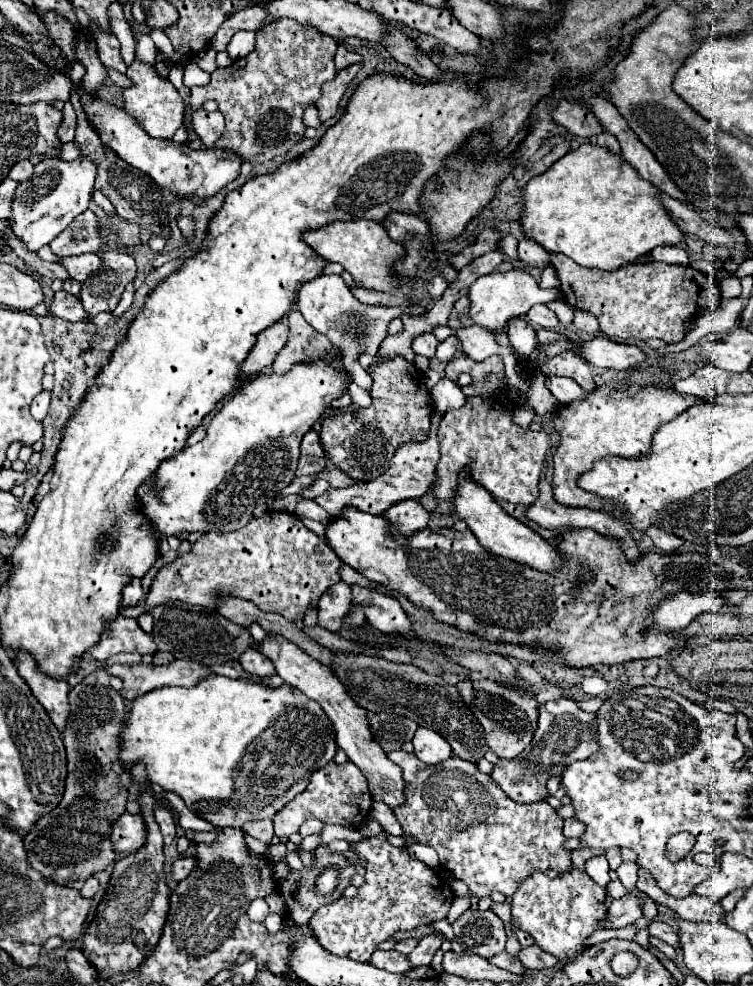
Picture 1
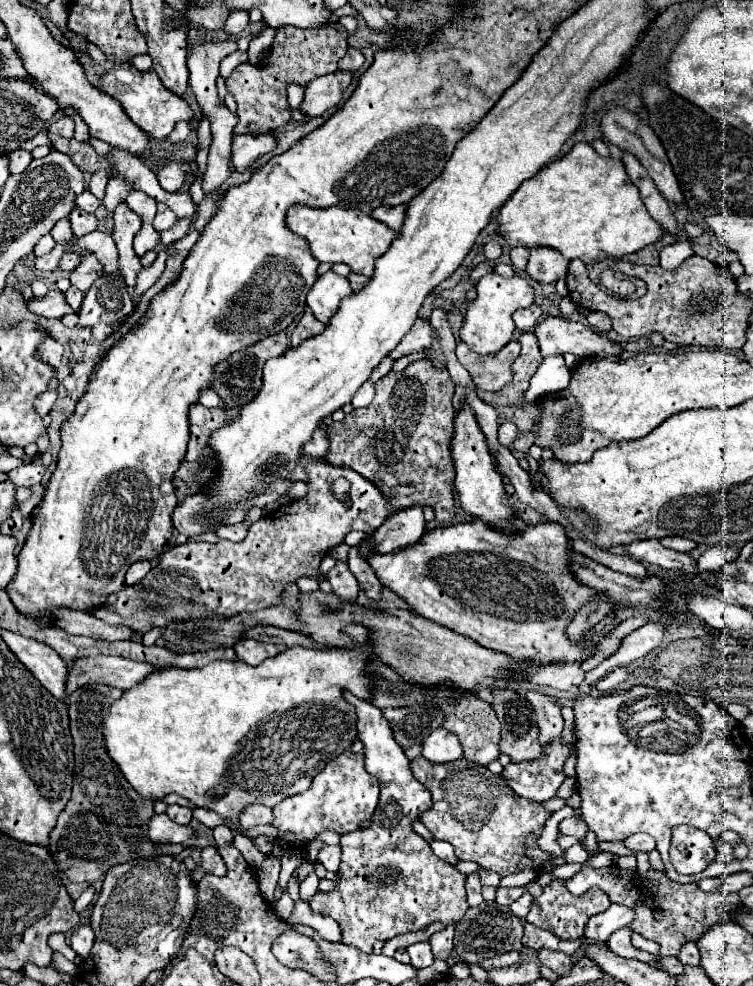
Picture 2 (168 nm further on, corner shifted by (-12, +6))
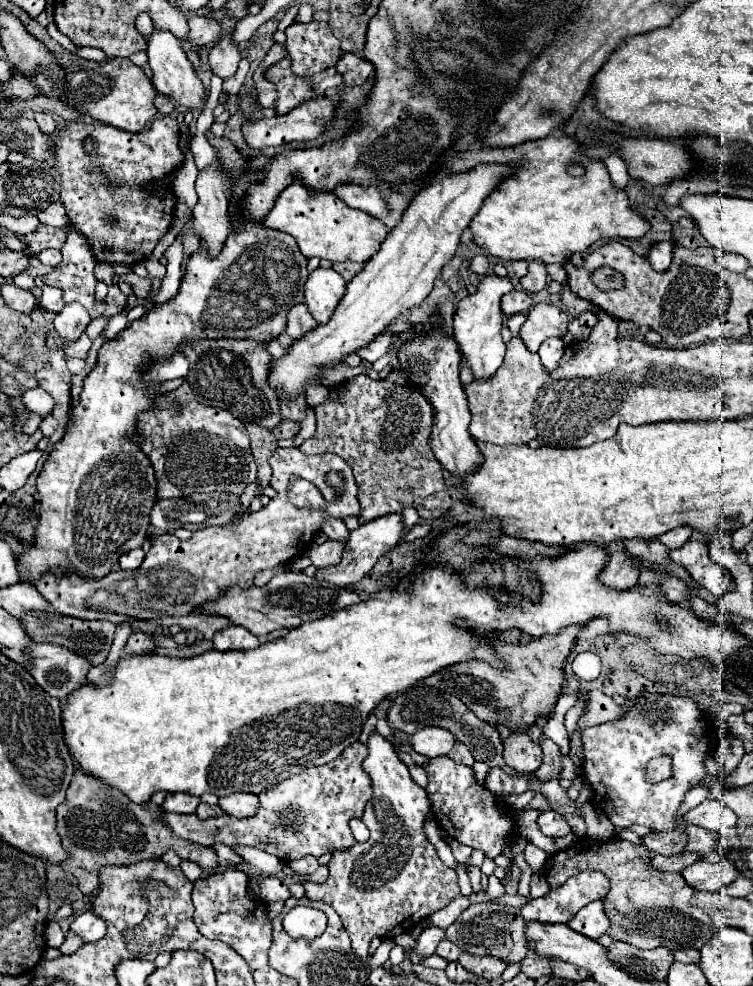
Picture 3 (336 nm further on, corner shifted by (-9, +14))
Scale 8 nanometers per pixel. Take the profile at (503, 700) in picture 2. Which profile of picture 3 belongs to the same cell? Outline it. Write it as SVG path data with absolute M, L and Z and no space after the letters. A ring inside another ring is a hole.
M516 732L504 740L504 760L518 772L536 772L536 768L542 764L542 750L540 746L532 744L528 732Z

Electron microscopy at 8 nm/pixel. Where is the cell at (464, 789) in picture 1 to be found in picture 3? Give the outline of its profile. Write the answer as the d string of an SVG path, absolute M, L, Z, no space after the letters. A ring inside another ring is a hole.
M448 756L434 758L428 766L424 766L428 774L426 792L430 796L432 814L438 826L460 844L482 850L488 858L496 858L506 844L514 840L514 818L506 810L498 798L484 788L484 784L476 784L472 768L450 760Z

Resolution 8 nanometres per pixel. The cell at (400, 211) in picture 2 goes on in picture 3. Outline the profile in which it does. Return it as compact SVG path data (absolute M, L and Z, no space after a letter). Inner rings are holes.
M342 184L340 188L334 190L334 194L338 198L344 200L344 204L352 206L352 208L360 208L376 218L384 218L388 214L388 206L386 202L380 198L378 190L374 186L360 186L360 184Z

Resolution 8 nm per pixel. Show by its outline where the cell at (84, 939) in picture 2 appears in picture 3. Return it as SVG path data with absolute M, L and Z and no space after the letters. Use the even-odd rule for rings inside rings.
M84 910L82 914L78 914L72 920L70 928L76 934L84 936L86 942L96 942L96 940L100 940L106 934L106 922L100 916L96 916L94 912L90 912L90 910Z

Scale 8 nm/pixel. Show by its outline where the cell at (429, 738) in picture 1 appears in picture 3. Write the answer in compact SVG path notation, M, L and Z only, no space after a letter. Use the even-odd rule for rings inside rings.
M430 726L414 732L414 736L410 736L410 744L418 754L436 758L446 756L450 752L450 748L454 746L454 736L444 728Z

